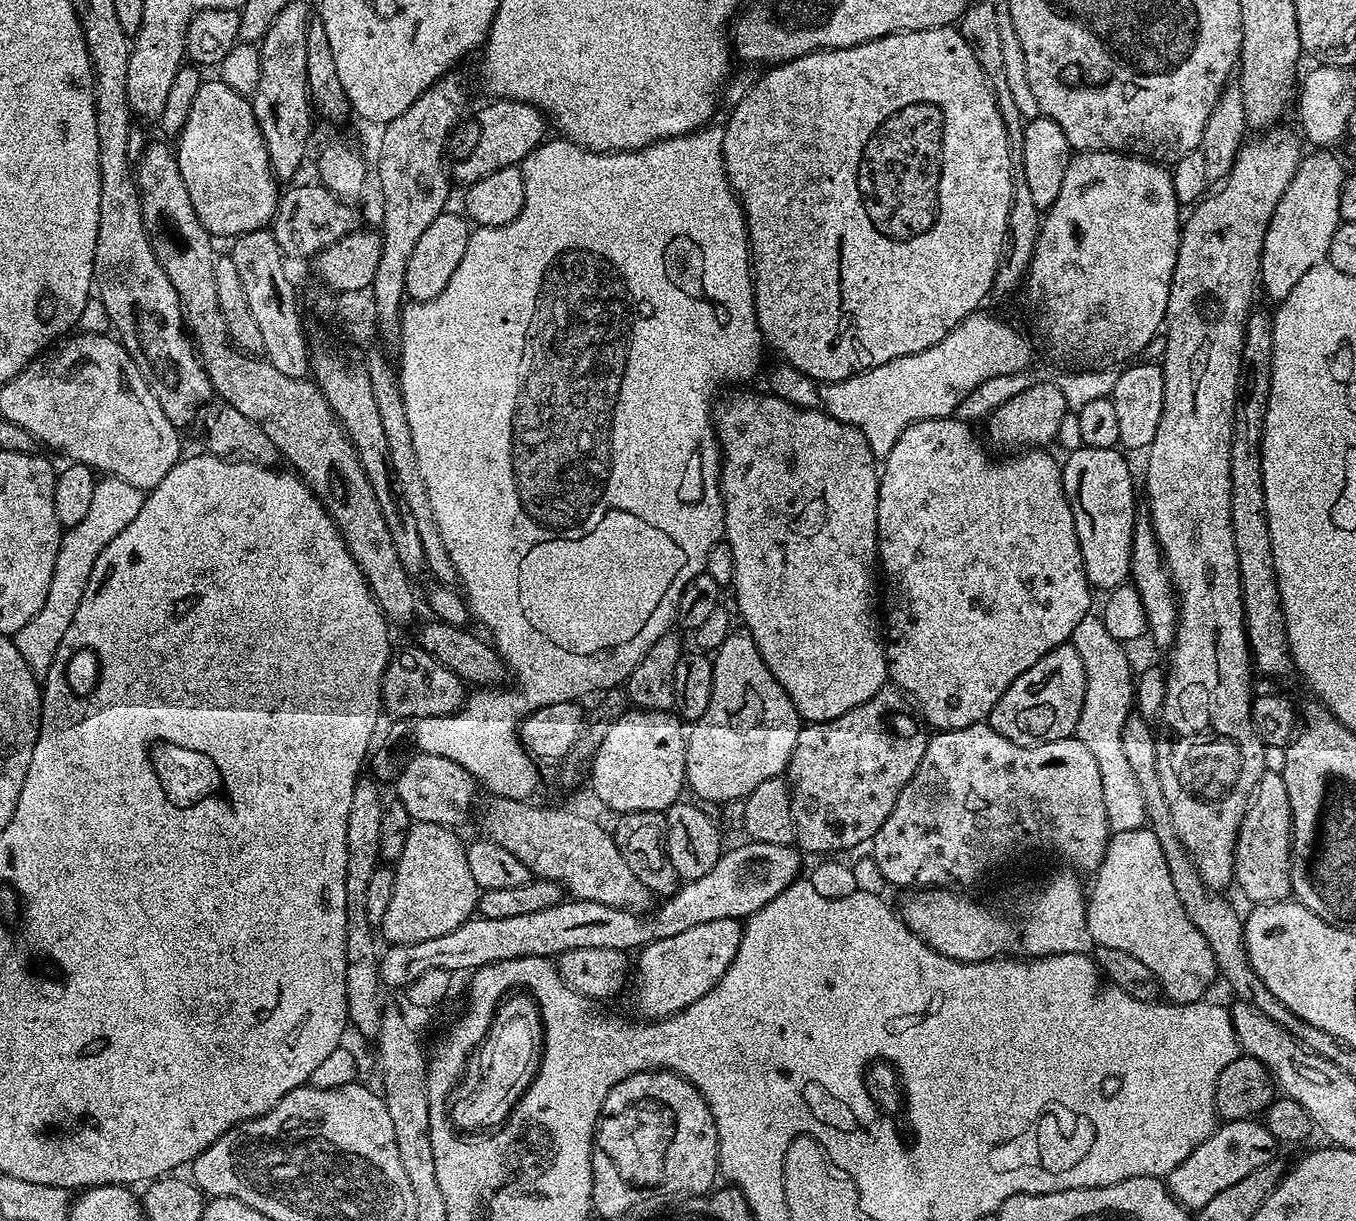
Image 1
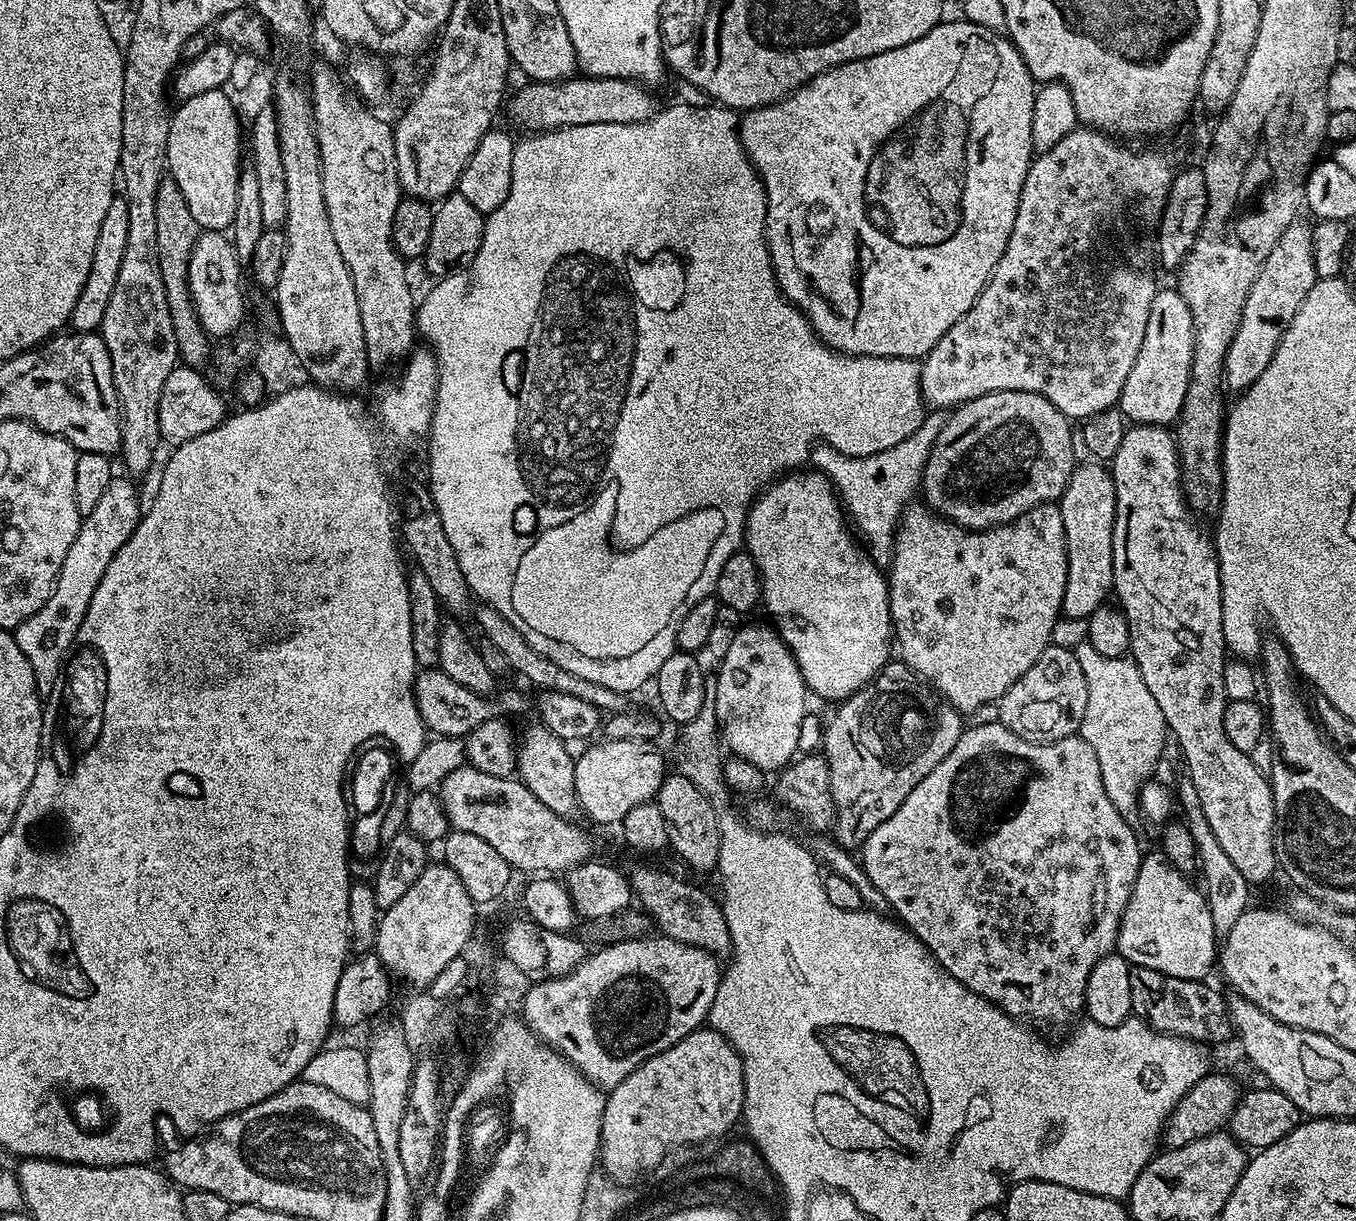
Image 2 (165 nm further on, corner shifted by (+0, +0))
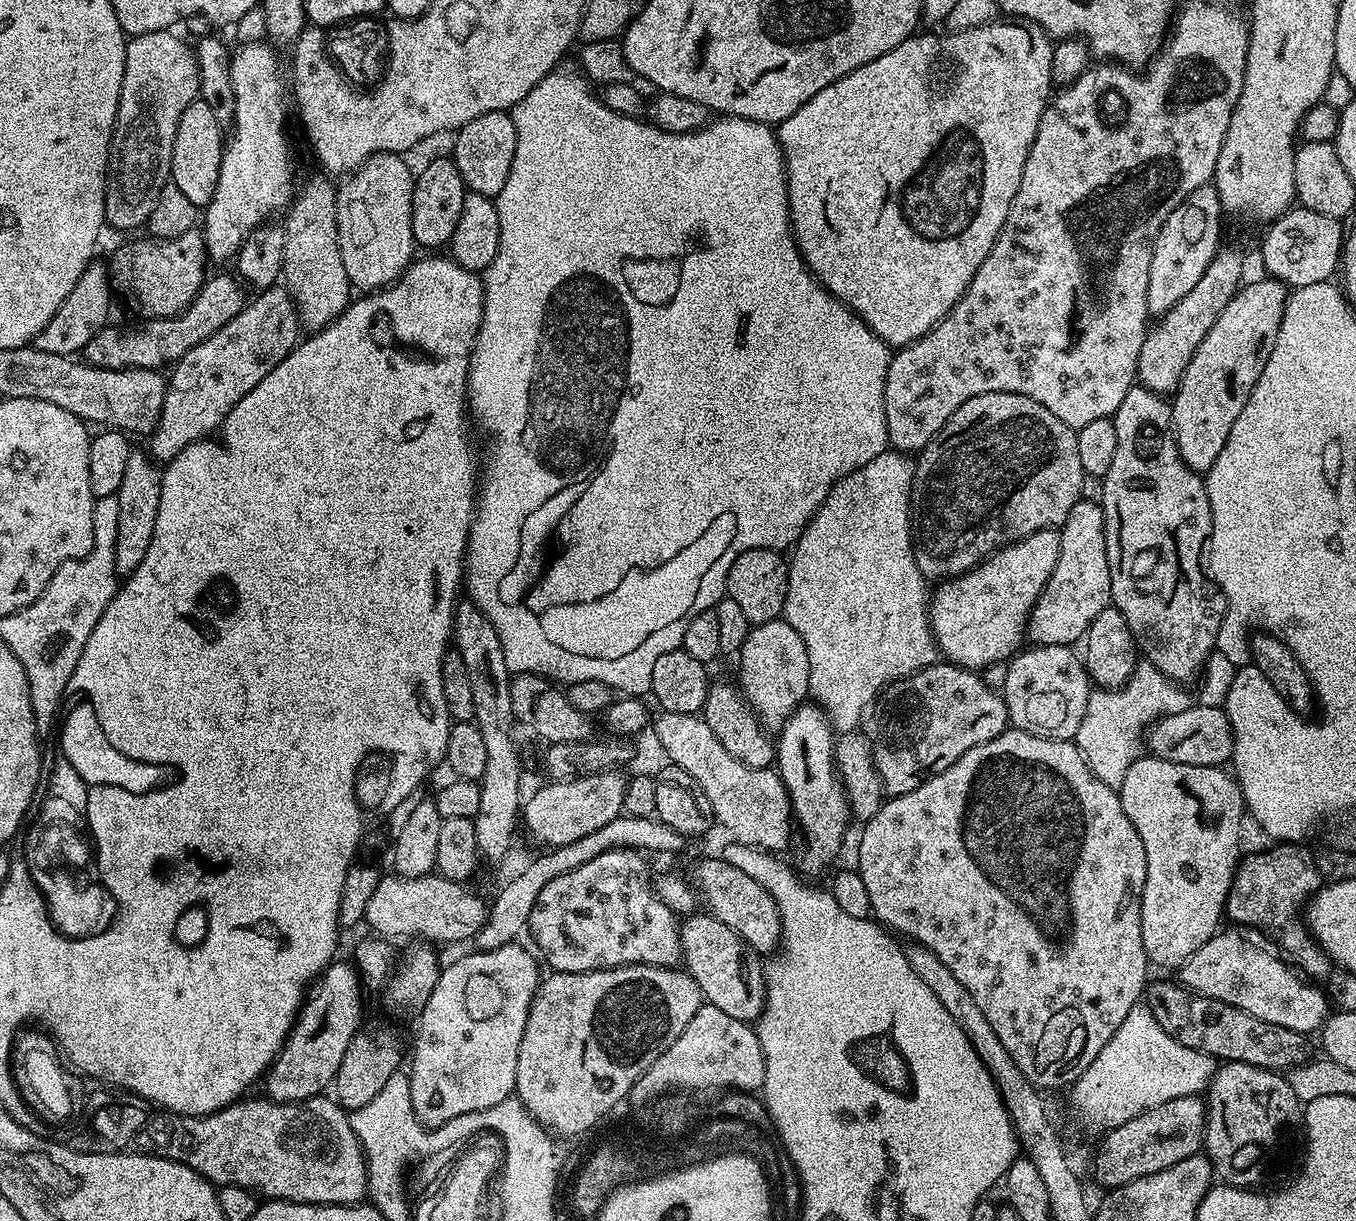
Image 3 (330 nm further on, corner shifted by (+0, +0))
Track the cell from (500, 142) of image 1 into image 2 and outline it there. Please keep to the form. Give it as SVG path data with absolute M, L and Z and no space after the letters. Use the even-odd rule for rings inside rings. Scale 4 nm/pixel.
M585 75L583 78L557 80L554 84L528 82L525 85L525 88L518 89L513 96L511 93L506 104L506 112L508 108L513 122L520 128L528 128L524 130L551 132L553 128L569 128L570 126L586 126L587 124L633 124L634 122L646 122L658 111L655 94L647 92L641 81L624 80L620 76Z

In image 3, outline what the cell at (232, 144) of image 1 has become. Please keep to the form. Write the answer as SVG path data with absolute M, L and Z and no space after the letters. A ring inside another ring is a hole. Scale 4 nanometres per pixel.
M198 98L194 102L190 102L190 106L186 106L186 110L182 110L182 118L178 118L178 134L174 134L174 154L172 155L170 180L171 183L178 186L178 190L182 190L182 194L186 194L186 198L190 198L190 202L194 202L197 210L207 206L210 198L214 198L214 186L218 186L220 153L222 151L220 132L222 132L222 126L218 122L218 118L214 118L214 110L210 110L210 106L206 106L206 102L202 99Z

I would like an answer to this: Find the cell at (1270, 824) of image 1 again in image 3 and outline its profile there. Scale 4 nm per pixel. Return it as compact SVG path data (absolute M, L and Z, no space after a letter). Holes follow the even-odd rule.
M1134 386L1126 394L1126 398L1122 398L1122 406L1118 406L1116 415L1111 417L1111 421L1118 434L1118 446L1114 450L1114 462L1110 462L1110 470L1106 470L1106 474L1102 477L1102 484L1104 484L1102 507L1104 509L1104 533L1106 534L1106 558L1110 562L1112 604L1120 611L1122 618L1126 618L1132 636L1136 640L1136 647L1142 653L1143 659L1158 666L1158 670L1162 670L1162 674L1166 674L1170 680L1185 682L1184 680L1194 679L1193 681L1195 681L1203 673L1208 655L1217 651L1216 640L1221 639L1220 627L1228 612L1228 603L1222 590L1217 584L1212 583L1205 565L1202 563L1208 535L1212 533L1212 511L1210 510L1206 480L1201 473L1186 466L1186 462L1182 462L1182 458L1178 454L1176 436L1172 432L1172 405L1161 393L1151 392L1143 386Z

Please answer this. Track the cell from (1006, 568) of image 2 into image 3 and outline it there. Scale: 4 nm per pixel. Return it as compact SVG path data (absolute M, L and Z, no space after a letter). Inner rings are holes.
M1047 528L1038 530L1026 538L1007 544L1005 548L992 553L984 563L971 568L962 576L953 576L939 585L940 588L930 596L930 621L936 639L936 647L944 652L949 661L961 668L985 670L991 664L1003 665L1021 651L1028 631L1028 615L1042 594L1050 574L1054 574L1054 566L1058 562L1060 549L1059 531Z

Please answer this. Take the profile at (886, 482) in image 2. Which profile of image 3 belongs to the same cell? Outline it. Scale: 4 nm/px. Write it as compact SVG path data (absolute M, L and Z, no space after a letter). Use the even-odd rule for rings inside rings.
M885 450L882 454L878 454L878 458L870 458L870 462L866 462L866 466L854 470L849 476L843 476L838 483L832 486L830 494L824 499L812 521L805 526L804 533L797 538L790 552L788 593L786 594L782 618L794 627L794 632L802 638L803 645L806 646L807 662L810 665L809 695L827 713L833 729L837 733L855 731L860 726L859 722L866 710L871 704L873 707L873 704L889 684L901 680L903 677L911 676L913 672L918 672L935 663L938 658L936 639L930 621L930 588L924 575L918 570L916 559L912 553L910 509L912 507L912 483L915 473L916 465L911 455L895 450Z

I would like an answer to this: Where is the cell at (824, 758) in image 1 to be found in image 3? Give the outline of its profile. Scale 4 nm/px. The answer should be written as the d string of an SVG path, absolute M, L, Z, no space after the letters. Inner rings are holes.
M935 662L924 669L913 672L911 676L903 677L889 684L883 690L878 700L880 717L876 720L876 736L872 760L889 797L910 794L922 780L929 780L931 776L942 774L966 750L974 750L982 742L990 742L998 738L1009 727L1008 707L1004 705L1004 697L996 692L983 680L979 671L961 668L951 662Z

